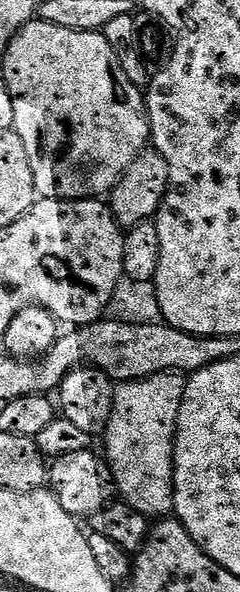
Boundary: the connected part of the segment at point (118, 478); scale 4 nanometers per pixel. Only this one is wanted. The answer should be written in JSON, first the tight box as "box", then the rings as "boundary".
{"box":[104,373,186,521],"boundary":[[[178,373],[122,381],[115,386],[112,417],[106,426],[104,458],[123,500],[157,521],[174,509],[174,434],[186,379]]]}

